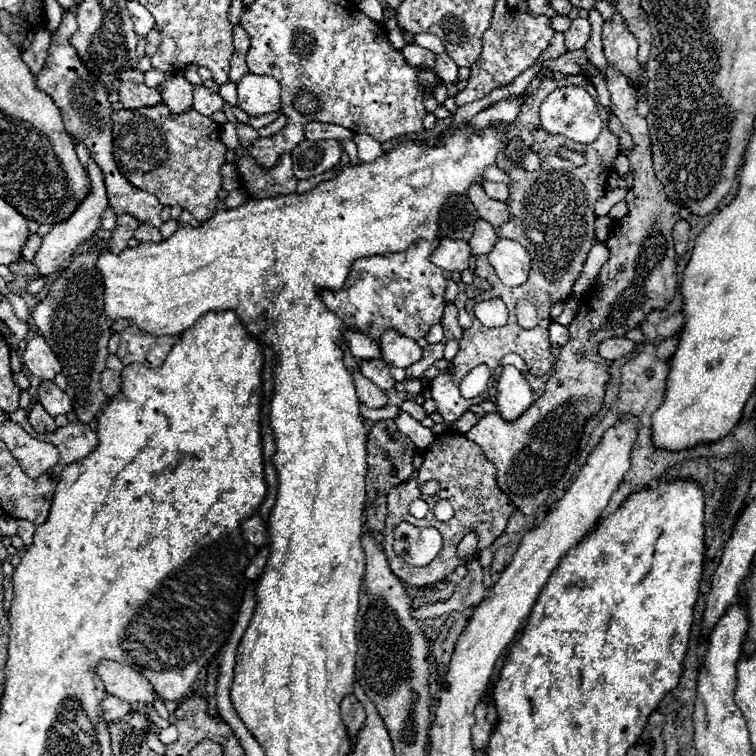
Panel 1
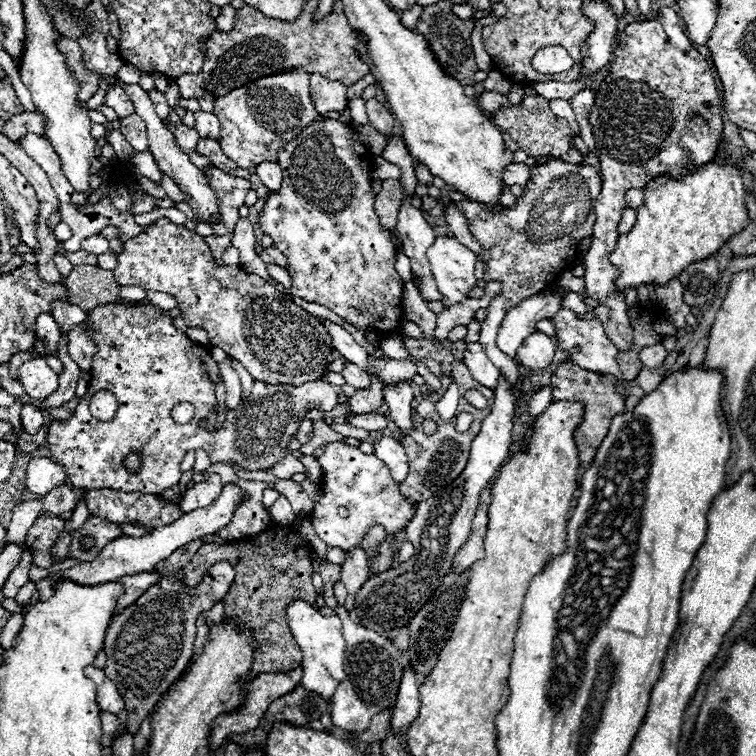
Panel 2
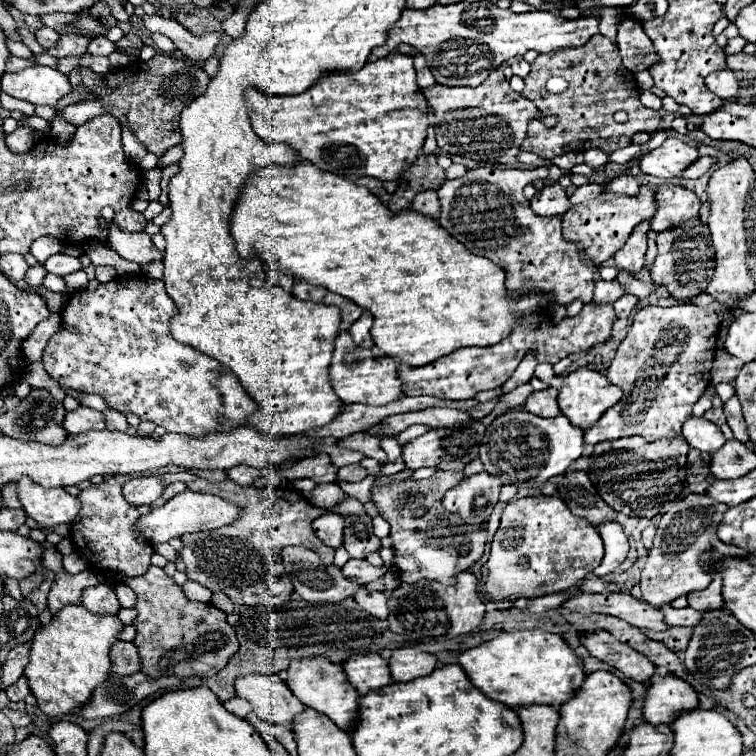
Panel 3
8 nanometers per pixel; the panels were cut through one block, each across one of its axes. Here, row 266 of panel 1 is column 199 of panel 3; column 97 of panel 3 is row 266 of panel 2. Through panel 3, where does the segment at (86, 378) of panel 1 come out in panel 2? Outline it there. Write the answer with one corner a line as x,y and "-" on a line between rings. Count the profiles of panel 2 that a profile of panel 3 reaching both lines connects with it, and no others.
74,266
64,278
64,286
70,292
70,302
90,312
96,306
120,302
120,284
114,280
112,270
100,266

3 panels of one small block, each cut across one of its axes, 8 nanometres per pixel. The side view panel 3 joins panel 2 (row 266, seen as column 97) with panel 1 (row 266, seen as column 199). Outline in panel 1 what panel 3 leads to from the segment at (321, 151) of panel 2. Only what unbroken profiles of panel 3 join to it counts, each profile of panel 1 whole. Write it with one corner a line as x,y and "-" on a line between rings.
438,238
434,242
416,240
410,248
406,248
406,252
358,258
350,268
344,288
338,292
322,290
320,298
326,302
328,310
342,320
344,326
368,336
376,344
390,328
406,338
420,340
434,324
440,324
446,306
446,278
442,276
442,270
428,260
438,248
438,242

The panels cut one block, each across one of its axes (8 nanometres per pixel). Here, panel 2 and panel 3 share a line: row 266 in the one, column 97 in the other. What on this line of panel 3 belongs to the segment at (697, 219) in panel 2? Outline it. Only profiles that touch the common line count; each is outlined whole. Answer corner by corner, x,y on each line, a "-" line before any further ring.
80,604
64,606
46,626
40,626
30,642
30,664
24,668
24,676
44,714
64,716
88,702
94,686
108,678
112,666
108,652
122,626
118,616
94,616

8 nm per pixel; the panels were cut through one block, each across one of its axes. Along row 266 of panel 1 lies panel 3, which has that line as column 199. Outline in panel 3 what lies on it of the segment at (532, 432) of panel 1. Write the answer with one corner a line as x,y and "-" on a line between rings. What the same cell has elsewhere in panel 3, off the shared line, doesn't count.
150,566
144,576
138,578
128,578
126,584
136,592
136,610
138,616
134,620
136,628
136,638
132,640
134,646
138,646
140,654
140,672
148,676
178,676
178,678
188,678
188,676
214,676
218,670
222,670
228,662
228,658
238,650
238,640
234,634
234,628
226,622
226,612
218,610
212,604
204,602
192,602
182,594
182,588
174,582
172,576
168,576
162,568

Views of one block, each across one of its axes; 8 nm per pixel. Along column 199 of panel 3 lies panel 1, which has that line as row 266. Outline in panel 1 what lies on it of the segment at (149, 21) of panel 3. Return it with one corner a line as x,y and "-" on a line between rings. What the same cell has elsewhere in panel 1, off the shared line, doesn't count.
94,160
88,162
88,176
90,176
90,192
86,196
86,200
82,200
82,204
72,212
70,218
66,218
62,224
52,226
52,230
42,238
40,250
36,252
36,258
32,260
38,266
38,272
42,276
48,276
56,270
62,268
62,264
74,254
74,250
78,248
78,244
82,244
86,238
90,238
94,234
94,230
100,228
100,218
104,214
104,210
108,208
108,198
106,198
106,188
104,188
104,176
102,170
98,168
98,164
94,164

